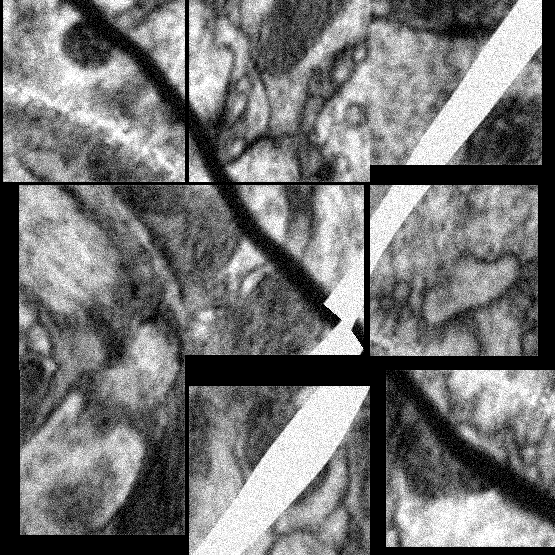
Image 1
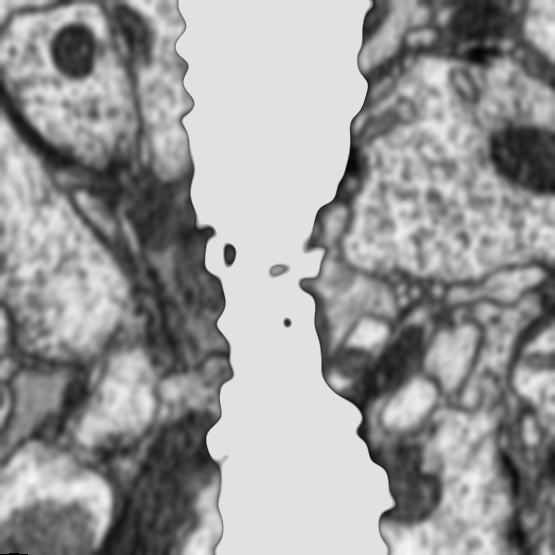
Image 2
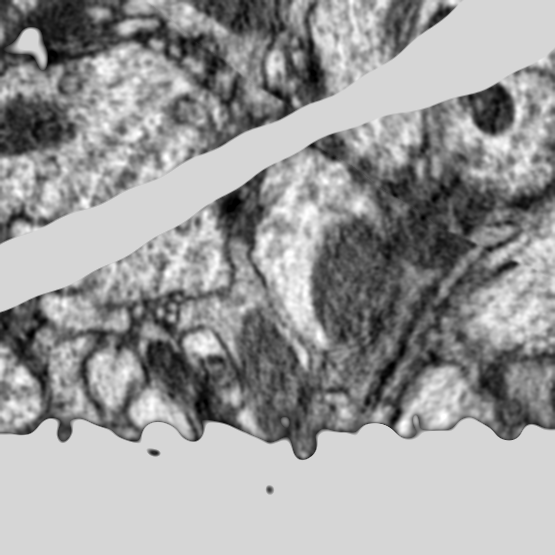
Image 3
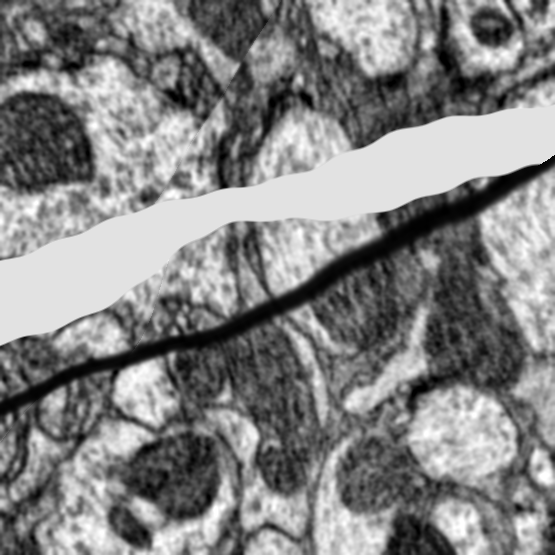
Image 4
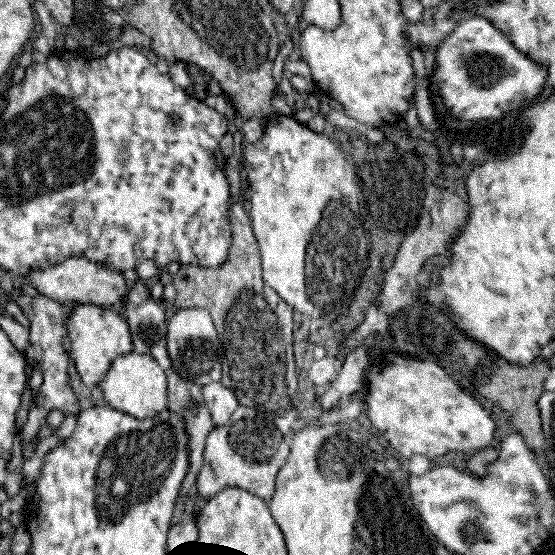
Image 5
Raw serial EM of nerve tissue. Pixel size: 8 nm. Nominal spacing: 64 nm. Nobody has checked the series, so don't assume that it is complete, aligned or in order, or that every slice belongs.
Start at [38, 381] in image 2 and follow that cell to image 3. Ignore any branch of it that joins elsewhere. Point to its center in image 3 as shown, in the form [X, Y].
[531, 379]

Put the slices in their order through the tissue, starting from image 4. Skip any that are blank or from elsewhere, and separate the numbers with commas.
4, 5, 1, 3, 2

